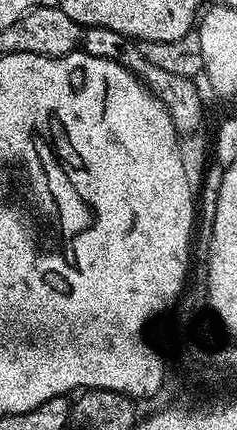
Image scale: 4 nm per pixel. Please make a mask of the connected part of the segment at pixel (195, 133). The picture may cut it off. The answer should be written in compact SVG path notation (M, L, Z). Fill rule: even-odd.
M88 27L83 34L83 50L84 53L96 58L116 60L119 65L126 66L132 74L136 74L138 79L148 87L153 97L164 106L166 114L171 116L173 127L177 129L183 168L188 172L190 182L200 183L201 173L205 170L205 134L201 131L201 94L197 91L198 83L191 78L163 72L163 68L155 68L155 64L146 60L144 49L136 41L122 40L119 32L111 32L107 28Z

